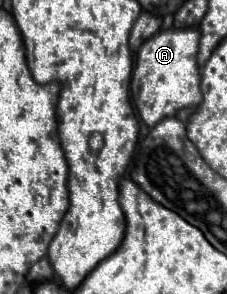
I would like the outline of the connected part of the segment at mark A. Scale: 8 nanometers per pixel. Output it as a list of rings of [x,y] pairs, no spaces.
[[[196,24],[186,28],[160,30],[142,44],[132,74],[132,98],[136,102],[142,120],[150,128],[156,126],[162,118],[174,116],[180,108],[200,104],[202,100],[200,68],[196,62],[198,40],[200,40],[200,28]]]

